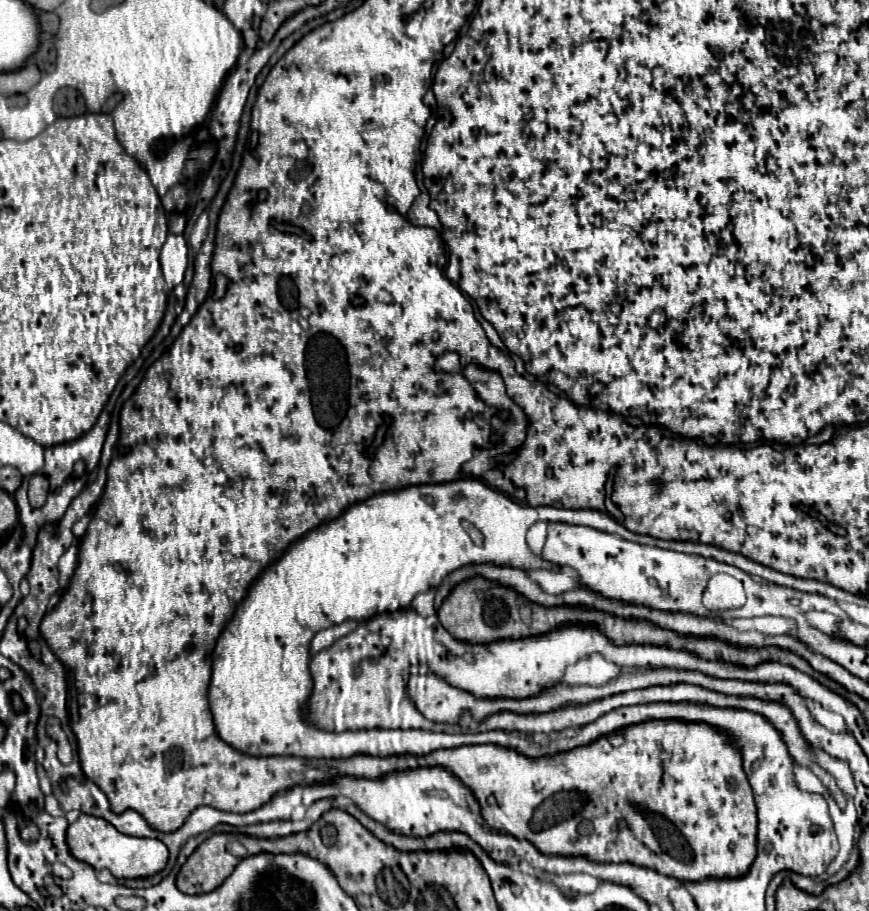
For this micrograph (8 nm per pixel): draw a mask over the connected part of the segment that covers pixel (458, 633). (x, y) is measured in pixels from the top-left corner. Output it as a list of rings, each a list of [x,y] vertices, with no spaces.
[[[482,576],[456,584],[436,614],[452,636],[474,644],[488,644],[498,638],[528,636],[528,628],[524,628],[524,620],[520,620],[520,596],[516,596],[516,592],[504,592],[504,588],[492,588],[492,580]]]

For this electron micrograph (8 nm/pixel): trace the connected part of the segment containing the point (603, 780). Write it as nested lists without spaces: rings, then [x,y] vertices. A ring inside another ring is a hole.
[[[646,720],[646,722],[640,722],[640,724],[630,724],[630,726],[624,728],[624,736],[626,736],[626,742],[622,746],[612,746],[608,740],[594,740],[590,744],[584,744],[584,746],[578,746],[578,748],[572,748],[572,750],[566,750],[566,752],[558,752],[554,756],[540,756],[540,758],[528,758],[514,748],[504,748],[504,746],[498,746],[498,744],[470,744],[470,746],[458,746],[458,748],[442,748],[442,750],[434,750],[426,756],[410,756],[408,754],[406,764],[404,764],[402,756],[378,758],[378,756],[368,756],[368,754],[356,754],[356,756],[348,758],[346,774],[358,776],[358,778],[380,778],[388,772],[404,770],[404,768],[444,766],[444,768],[452,770],[460,780],[464,780],[464,784],[468,784],[468,788],[472,788],[474,796],[478,798],[478,802],[482,806],[484,824],[488,824],[490,828],[496,828],[498,832],[508,832],[516,838],[526,838],[532,844],[536,844],[536,848],[540,848],[540,852],[544,852],[544,854],[588,856],[590,860],[600,860],[600,862],[632,862],[632,864],[640,864],[640,866],[658,870],[666,876],[678,878],[682,882],[704,880],[704,878],[744,876],[744,872],[748,872],[752,860],[756,858],[758,820],[756,820],[756,806],[754,806],[752,788],[750,788],[750,782],[748,782],[748,778],[744,774],[744,768],[742,768],[742,754],[740,754],[740,748],[734,744],[732,736],[714,728],[714,726],[710,726],[710,724],[704,724],[704,722],[682,722],[682,720]],[[546,798],[548,798],[548,818],[540,820],[538,826],[534,824],[534,828],[530,828],[530,820],[534,818],[534,812],[538,810],[540,804],[546,802]]]

